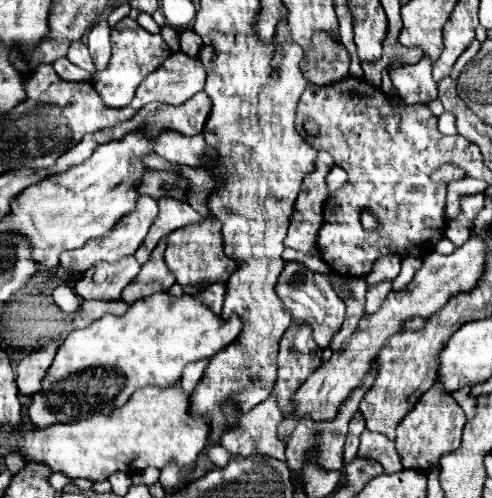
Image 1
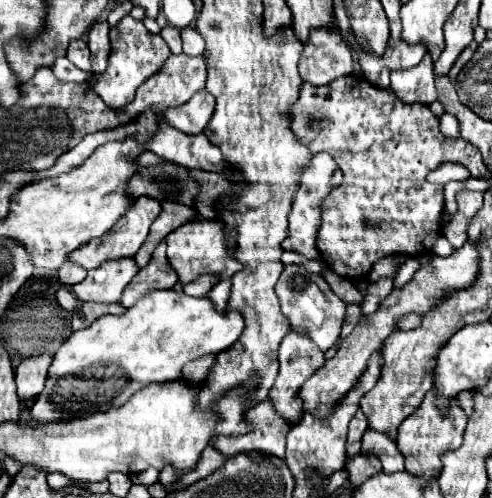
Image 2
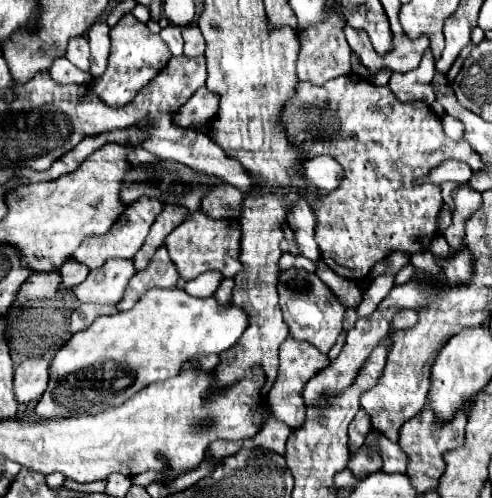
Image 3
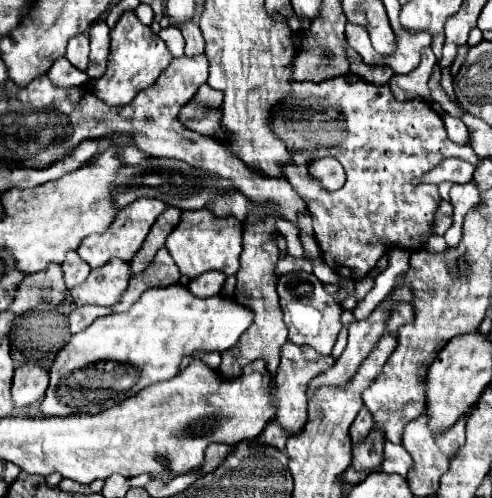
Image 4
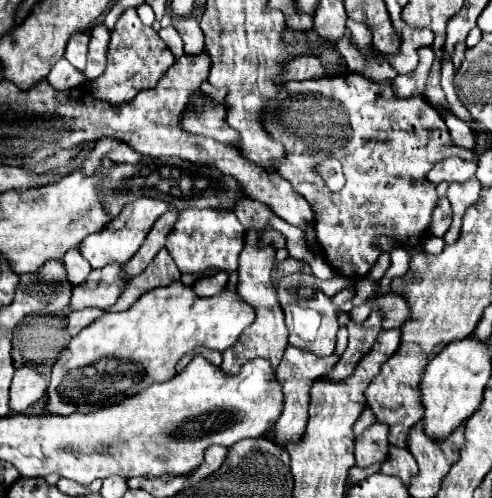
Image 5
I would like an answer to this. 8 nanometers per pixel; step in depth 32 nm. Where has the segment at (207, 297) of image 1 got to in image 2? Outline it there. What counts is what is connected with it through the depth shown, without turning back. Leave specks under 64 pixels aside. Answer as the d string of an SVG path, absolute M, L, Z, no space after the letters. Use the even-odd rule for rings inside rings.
M231 279L221 280L220 284L208 294L208 298L212 300L214 307L216 310L221 312L225 309L226 304L228 302L230 290L231 290L232 282Z

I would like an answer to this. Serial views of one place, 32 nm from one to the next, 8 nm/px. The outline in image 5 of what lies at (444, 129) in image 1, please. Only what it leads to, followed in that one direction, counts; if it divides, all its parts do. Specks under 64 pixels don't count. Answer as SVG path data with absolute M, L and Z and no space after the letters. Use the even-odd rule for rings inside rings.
M446 114L444 116L448 128L450 128L450 134L452 134L452 140L456 146L460 148L468 148L474 152L474 146L476 146L476 140L474 140L474 134L470 130L470 126L466 126L462 120L458 120L454 114Z

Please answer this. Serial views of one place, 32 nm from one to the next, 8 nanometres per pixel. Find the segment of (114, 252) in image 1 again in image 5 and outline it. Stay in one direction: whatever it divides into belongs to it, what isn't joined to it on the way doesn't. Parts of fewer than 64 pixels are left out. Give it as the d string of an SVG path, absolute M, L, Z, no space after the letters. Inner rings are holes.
M140 198L140 200L126 204L122 208L124 216L110 220L108 228L104 228L104 232L96 232L96 234L84 238L82 256L90 262L92 268L104 268L104 264L126 264L136 254L136 250L142 246L142 242L144 242L146 234L150 232L152 224L156 222L156 218L160 218L168 208L170 208L170 204L164 204L162 200L156 200L156 198Z

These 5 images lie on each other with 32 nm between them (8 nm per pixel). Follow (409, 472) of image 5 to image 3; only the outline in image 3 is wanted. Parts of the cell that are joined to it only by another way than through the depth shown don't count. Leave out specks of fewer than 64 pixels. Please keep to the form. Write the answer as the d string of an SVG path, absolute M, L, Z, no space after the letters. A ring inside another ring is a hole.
M370 432L366 438L368 444L380 444L380 454L384 460L382 470L384 472L400 472L406 474L406 464L408 464L408 456L402 452L402 448L394 442L390 442L386 436Z

